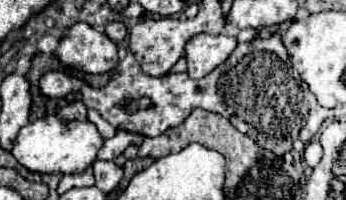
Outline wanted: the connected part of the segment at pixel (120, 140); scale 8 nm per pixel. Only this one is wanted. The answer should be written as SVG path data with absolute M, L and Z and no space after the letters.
M117 130L117 134L113 138L109 138L101 152L99 152L99 158L101 160L115 160L119 154L123 154L123 150L127 146L139 146L143 142L143 136L141 134L133 134L133 132L125 132L125 130Z

